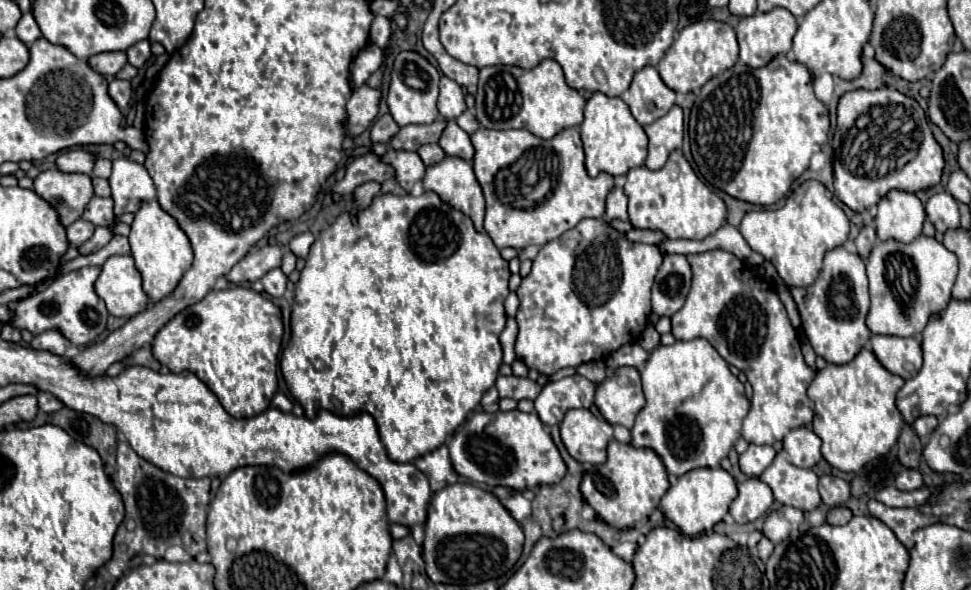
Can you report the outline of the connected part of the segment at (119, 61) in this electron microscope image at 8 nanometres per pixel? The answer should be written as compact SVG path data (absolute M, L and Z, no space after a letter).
M113 51L113 53L99 53L99 55L93 55L89 59L89 65L105 75L105 77L115 77L125 65L127 65L127 55L125 51Z

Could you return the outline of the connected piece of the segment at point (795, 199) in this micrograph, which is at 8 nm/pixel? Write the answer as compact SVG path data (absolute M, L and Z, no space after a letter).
M809 179L791 191L783 207L747 211L739 231L753 251L761 253L775 265L777 273L789 287L807 287L817 279L825 251L847 241L849 219L827 195L825 185Z

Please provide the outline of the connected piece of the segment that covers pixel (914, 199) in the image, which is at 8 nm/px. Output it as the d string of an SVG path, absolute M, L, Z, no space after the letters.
M893 189L879 201L879 211L875 215L877 237L881 241L897 239L901 243L911 243L921 235L925 217L925 207L915 193Z

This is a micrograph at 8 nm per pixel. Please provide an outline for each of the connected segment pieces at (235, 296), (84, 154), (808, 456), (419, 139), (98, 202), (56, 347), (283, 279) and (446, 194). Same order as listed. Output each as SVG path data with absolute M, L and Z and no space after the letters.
M247 287L209 291L203 301L183 309L167 325L159 329L153 341L155 345L153 355L161 365L165 365L173 373L181 371L195 373L217 395L219 403L231 417L253 417L269 407L277 391L277 363L283 333L285 329L281 309L261 293Z
M73 149L73 151L67 151L67 153L57 157L57 167L61 171L65 171L65 173L85 173L85 175L91 175L95 161L97 161L95 153L89 153L85 149Z
M807 427L793 429L783 439L787 457L797 467L813 467L821 459L821 439Z
M433 121L429 125L405 125L397 135L391 137L389 147L395 151L419 151L421 145L437 143L445 121Z
M93 197L83 213L85 221L91 221L93 225L109 225L115 215L113 215L113 199L105 199L105 197Z
M49 329L49 331L43 331L41 335L35 335L29 345L33 349L45 349L45 351L51 351L55 355L65 355L65 351L71 343L57 329Z
M273 269L261 277L261 283L265 287L265 293L271 297L283 297L285 285L287 285L287 275L281 269Z
M445 157L441 163L429 165L423 187L427 191L435 191L443 201L469 215L475 223L475 229L483 231L485 199L469 161Z

